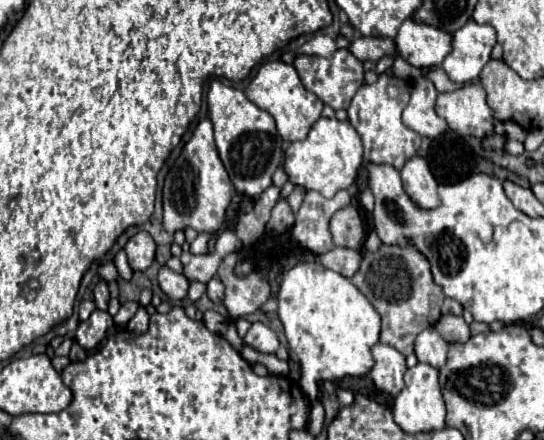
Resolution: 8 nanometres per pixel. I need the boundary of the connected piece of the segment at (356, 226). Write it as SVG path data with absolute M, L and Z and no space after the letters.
M346 206L332 216L332 238L336 246L360 248L364 238L364 220L354 206Z

